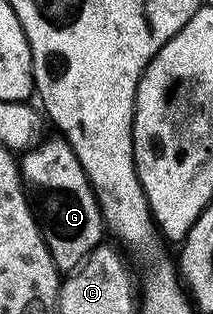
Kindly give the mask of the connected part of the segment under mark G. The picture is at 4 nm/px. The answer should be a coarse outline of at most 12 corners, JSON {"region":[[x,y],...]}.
{"region":[[63,137],[19,155],[61,275],[105,241],[90,180]]}

